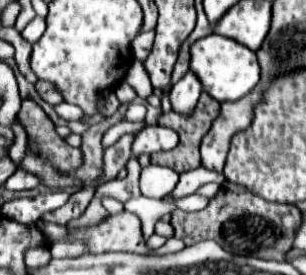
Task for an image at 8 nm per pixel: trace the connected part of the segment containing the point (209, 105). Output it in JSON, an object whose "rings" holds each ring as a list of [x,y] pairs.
{"rings":[[[202,92],[196,108],[192,114],[184,116],[178,112],[168,112],[160,116],[160,124],[176,130],[180,134],[180,144],[170,152],[158,152],[152,154],[150,160],[154,164],[168,166],[176,170],[178,174],[188,172],[192,168],[198,168],[202,164],[200,160],[200,142],[210,130],[214,118],[218,116],[220,102]]]}

